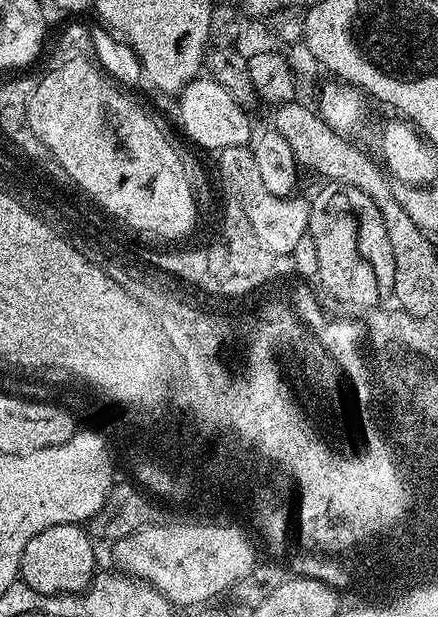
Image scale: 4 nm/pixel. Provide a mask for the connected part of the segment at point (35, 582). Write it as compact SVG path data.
M79 523L51 525L51 529L43 529L43 533L35 533L35 537L31 537L31 541L27 541L27 545L21 554L20 582L27 584L31 589L35 589L35 593L43 593L44 595L84 593L88 591L89 584L95 578L93 566L97 563L96 557L93 556L93 544L95 543L90 532Z

